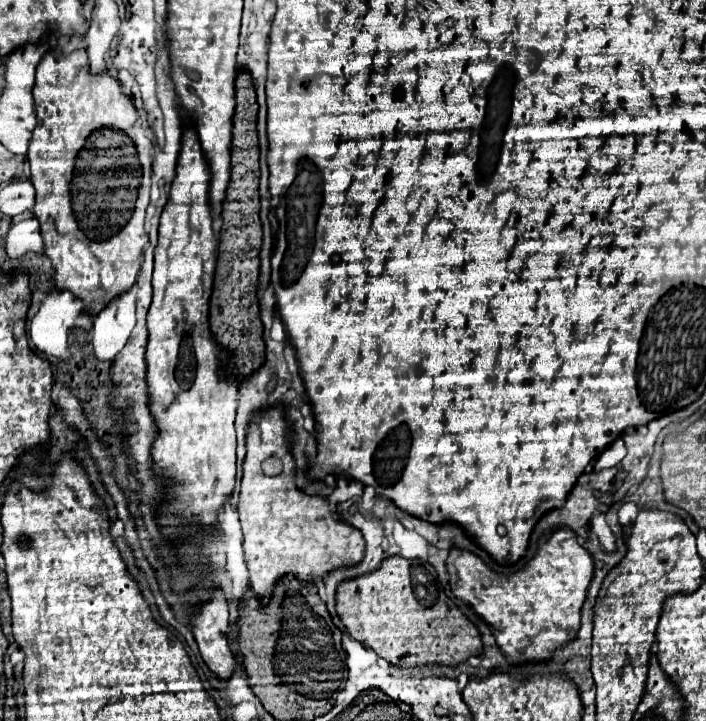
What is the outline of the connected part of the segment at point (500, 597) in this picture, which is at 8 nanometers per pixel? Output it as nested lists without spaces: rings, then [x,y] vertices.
[[[556,528],[546,544],[538,546],[536,556],[520,572],[510,576],[494,572],[480,556],[458,546],[450,548],[446,568],[454,596],[468,602],[492,626],[492,634],[508,662],[520,664],[528,660],[548,660],[558,646],[576,636],[594,562],[570,528]]]

